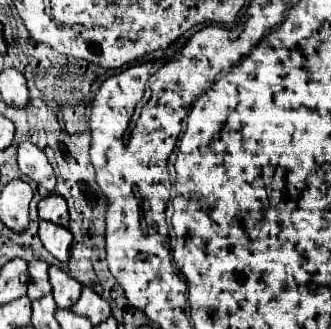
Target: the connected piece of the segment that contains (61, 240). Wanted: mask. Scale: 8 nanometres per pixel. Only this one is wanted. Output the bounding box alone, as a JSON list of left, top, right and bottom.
[40,222,72,262]

